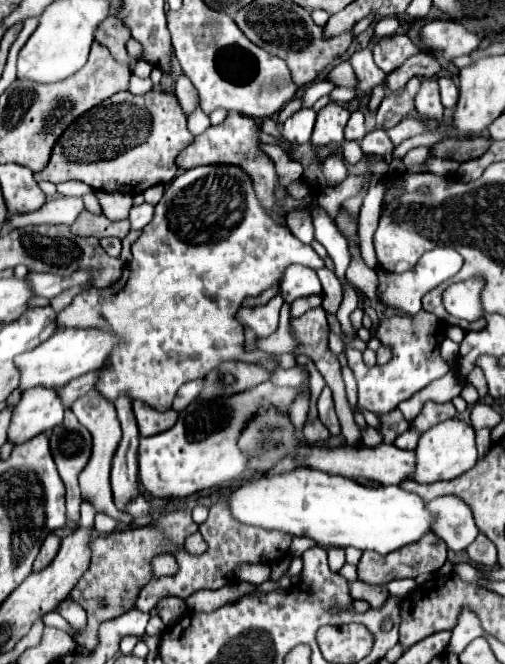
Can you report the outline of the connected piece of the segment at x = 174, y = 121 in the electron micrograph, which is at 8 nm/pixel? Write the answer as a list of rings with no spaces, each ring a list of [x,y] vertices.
[[[160,88],[144,96],[118,92],[80,116],[54,146],[48,168],[34,176],[36,180],[50,180],[54,184],[80,180],[102,192],[142,194],[150,186],[174,180],[178,172],[176,156],[194,140],[186,124],[188,116],[174,94],[166,94]]]

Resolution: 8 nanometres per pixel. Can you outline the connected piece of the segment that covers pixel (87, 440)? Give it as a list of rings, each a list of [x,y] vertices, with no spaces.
[[[66,410],[66,418],[60,426],[56,426],[50,434],[50,450],[60,472],[60,478],[66,486],[66,514],[72,524],[80,518],[80,488],[78,476],[82,468],[86,468],[92,454],[92,436],[90,432],[76,420],[76,416]]]

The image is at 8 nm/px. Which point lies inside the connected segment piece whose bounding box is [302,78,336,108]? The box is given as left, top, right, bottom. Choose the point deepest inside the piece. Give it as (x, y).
(322, 86)

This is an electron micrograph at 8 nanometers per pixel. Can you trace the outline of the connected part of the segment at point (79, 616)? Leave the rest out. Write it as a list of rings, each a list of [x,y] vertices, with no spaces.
[[[62,602],[58,606],[58,612],[70,622],[72,628],[82,630],[86,626],[86,612],[76,602]]]

